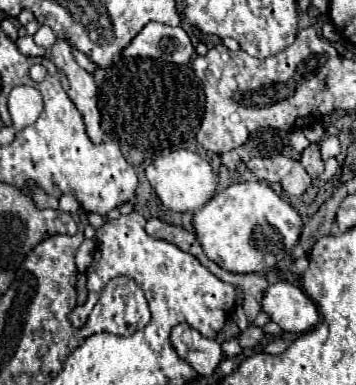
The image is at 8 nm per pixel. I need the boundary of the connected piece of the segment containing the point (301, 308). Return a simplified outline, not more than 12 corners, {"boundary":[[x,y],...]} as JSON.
{"boundary":[[285,280],[271,284],[261,310],[285,332],[319,322],[315,304]]}

